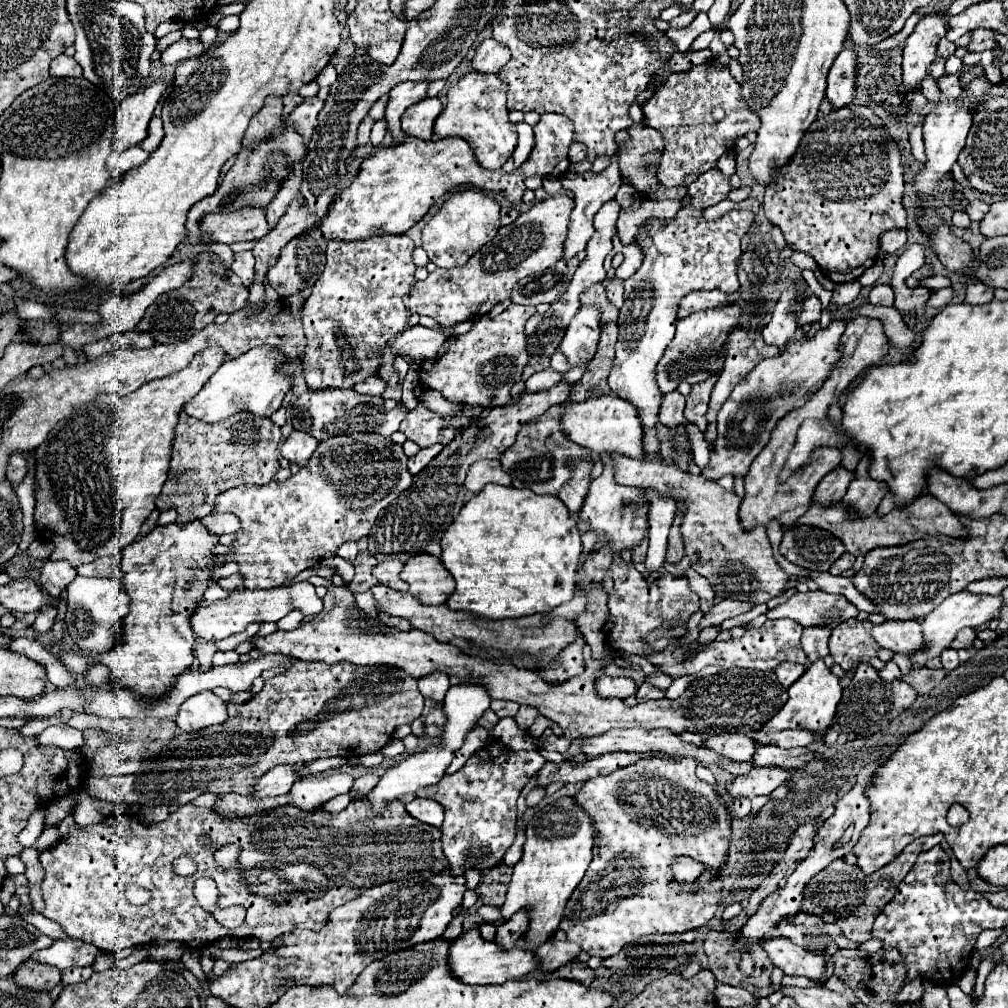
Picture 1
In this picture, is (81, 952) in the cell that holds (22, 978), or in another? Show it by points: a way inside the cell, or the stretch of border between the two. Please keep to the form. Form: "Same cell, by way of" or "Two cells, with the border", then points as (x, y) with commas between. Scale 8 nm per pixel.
Two cells, with the border (31, 958), (41, 961), (42, 963), (55, 965), (56, 967), (59, 967), (61, 970)

